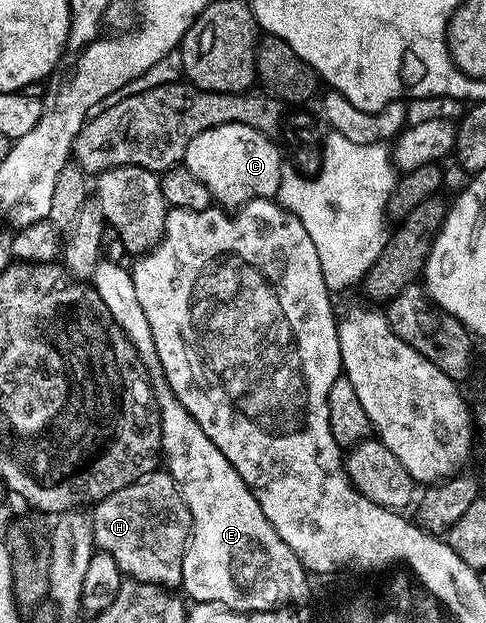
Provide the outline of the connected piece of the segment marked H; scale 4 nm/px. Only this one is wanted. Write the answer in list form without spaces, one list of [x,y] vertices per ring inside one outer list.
[[[155,470],[144,479],[116,490],[92,508],[94,543],[116,558],[123,577],[177,589],[182,582],[184,550],[190,543],[190,511],[170,473]]]

